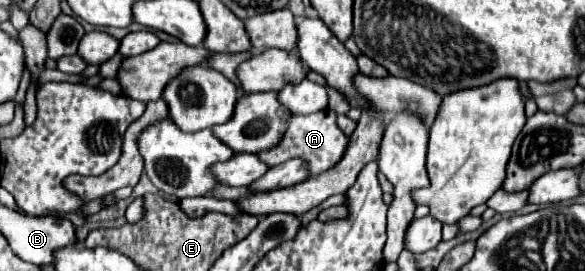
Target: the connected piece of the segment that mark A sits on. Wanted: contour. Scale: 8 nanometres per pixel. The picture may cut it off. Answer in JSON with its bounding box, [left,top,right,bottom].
[258,109,348,177]

